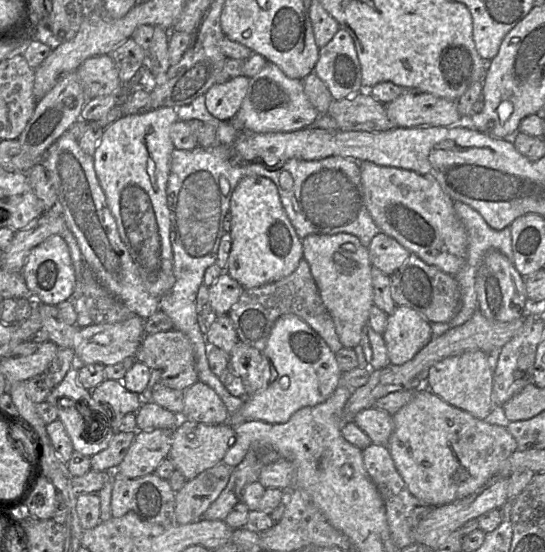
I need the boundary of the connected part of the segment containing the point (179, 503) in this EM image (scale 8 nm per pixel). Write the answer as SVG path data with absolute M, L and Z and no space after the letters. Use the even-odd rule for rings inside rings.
M223 461L187 480L175 494L175 519L184 525L196 522L224 490L233 468Z

